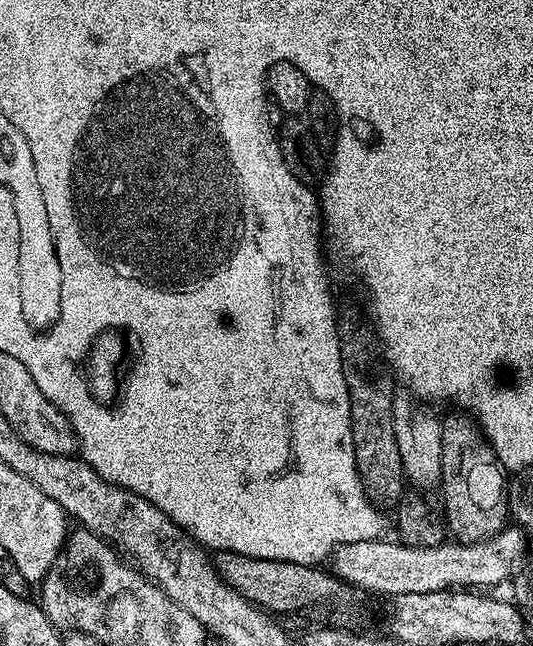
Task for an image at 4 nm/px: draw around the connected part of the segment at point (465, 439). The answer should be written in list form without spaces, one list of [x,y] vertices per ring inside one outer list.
[[[453,413],[448,417],[444,416],[441,421],[442,450],[439,462],[441,464],[440,493],[442,492],[444,502],[442,512],[449,533],[451,535],[453,533],[455,535],[453,537],[459,543],[473,544],[486,534],[494,532],[498,526],[501,526],[501,521],[508,517],[508,482],[507,479],[504,480],[505,471],[497,460],[496,452],[489,446],[477,421],[467,413]]]

